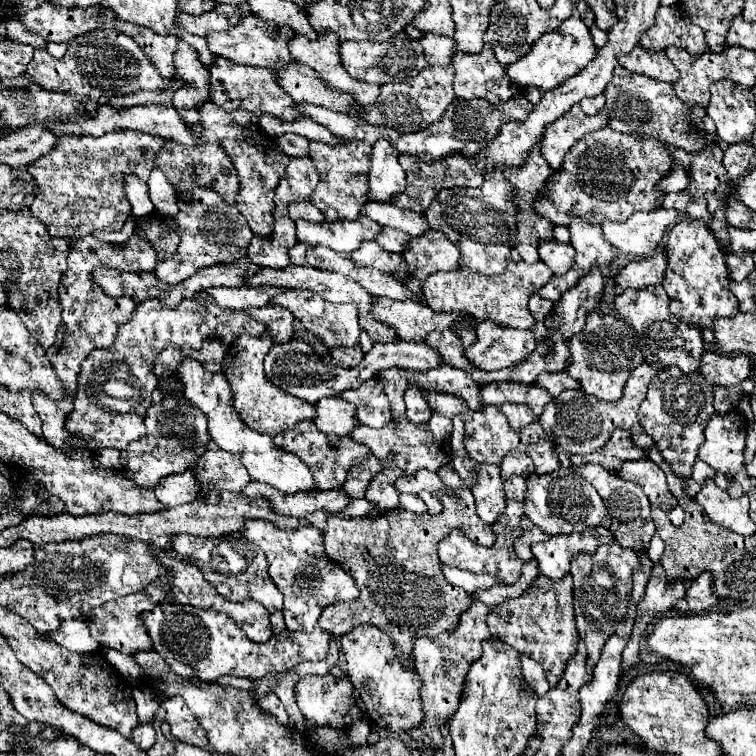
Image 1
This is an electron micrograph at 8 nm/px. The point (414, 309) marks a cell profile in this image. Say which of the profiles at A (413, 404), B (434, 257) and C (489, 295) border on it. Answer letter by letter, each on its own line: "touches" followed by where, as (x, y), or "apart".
A: apart
B: apart
C: touches (449, 311)

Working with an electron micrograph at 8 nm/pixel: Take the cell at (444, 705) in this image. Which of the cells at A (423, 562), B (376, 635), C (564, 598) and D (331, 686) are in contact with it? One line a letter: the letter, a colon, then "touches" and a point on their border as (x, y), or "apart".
A: touches (436, 636)
B: touches (420, 695)
C: touches (487, 623)
D: apart

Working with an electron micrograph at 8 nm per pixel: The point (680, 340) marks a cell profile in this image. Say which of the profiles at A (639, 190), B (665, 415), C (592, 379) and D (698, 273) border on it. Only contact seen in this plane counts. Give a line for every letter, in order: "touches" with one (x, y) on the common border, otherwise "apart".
A: apart
B: touches (679, 368)
C: touches (629, 326)
D: touches (675, 315)

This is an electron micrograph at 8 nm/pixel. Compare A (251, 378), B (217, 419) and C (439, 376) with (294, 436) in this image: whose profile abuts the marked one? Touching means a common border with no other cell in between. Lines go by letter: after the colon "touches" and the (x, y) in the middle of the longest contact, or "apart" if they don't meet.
A: touches (292, 426)
B: touches (300, 459)
C: apart

